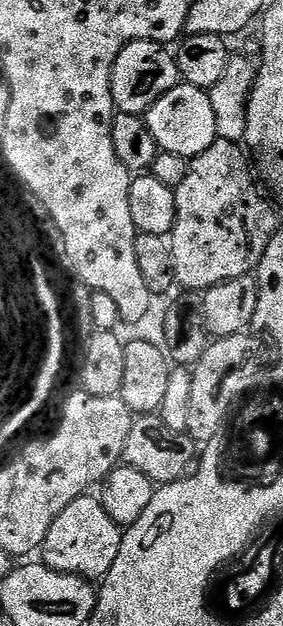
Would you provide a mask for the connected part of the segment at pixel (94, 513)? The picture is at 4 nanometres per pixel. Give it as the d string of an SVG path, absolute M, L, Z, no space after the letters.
M85 495L74 499L74 503L70 503L70 507L66 507L58 519L54 519L54 527L46 531L42 561L54 571L96 583L106 576L110 567L114 567L114 559L118 559L123 538L121 526L106 515L106 507L102 507L99 496Z

